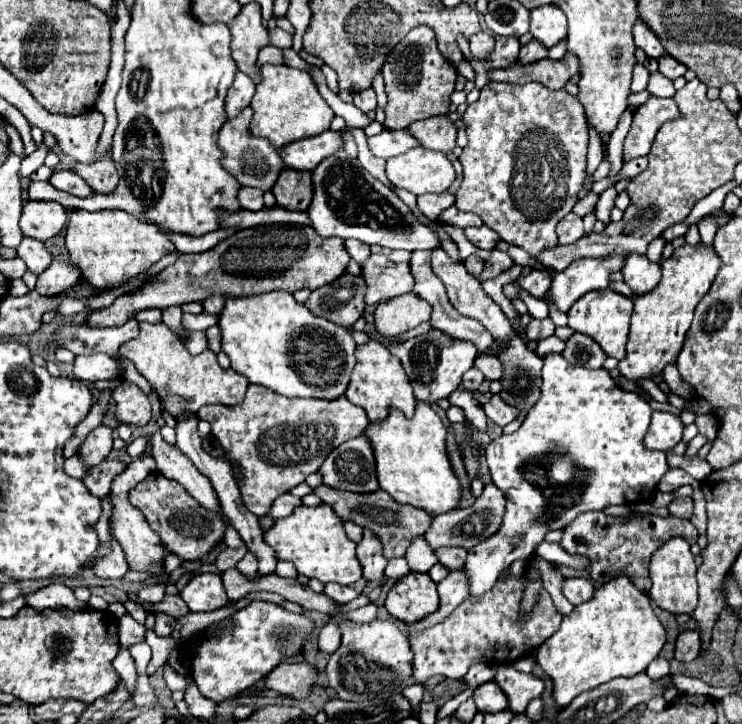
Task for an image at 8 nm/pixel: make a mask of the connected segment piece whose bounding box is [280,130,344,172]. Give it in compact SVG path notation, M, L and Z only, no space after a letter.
M326 130L322 136L314 136L314 140L298 140L298 144L290 144L286 152L280 152L284 164L294 170L314 170L324 158L344 148L342 132Z

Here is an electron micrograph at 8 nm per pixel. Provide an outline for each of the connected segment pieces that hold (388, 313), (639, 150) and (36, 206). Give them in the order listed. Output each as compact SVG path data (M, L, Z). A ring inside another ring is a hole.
M402 294L378 304L374 312L374 326L382 338L396 338L402 332L428 322L432 306L414 294Z
M650 96L650 100L634 112L632 128L624 140L624 160L646 156L658 128L674 118L678 118L678 106L674 106L672 98Z
M26 202L20 218L24 236L46 242L56 236L66 224L66 210L58 202Z

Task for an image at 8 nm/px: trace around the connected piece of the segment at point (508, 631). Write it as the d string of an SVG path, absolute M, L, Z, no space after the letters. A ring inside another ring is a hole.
M502 572L490 592L482 598L466 598L446 620L440 624L410 634L410 644L414 652L414 678L418 684L424 684L430 676L444 674L448 678L462 678L472 664L484 662L490 666L514 664L524 658L528 652L536 650L544 640L548 640L562 622L560 610L554 606L550 594L542 588L538 604L526 614L520 616L522 592L526 588L526 576L512 576Z

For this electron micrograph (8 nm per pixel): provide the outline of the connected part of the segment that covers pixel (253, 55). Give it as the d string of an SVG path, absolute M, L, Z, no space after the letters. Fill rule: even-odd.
M258 4L242 6L240 14L230 22L232 32L232 58L240 72L248 74L254 84L262 82L262 70L256 66L258 52L270 44L268 30L262 26L262 14Z

